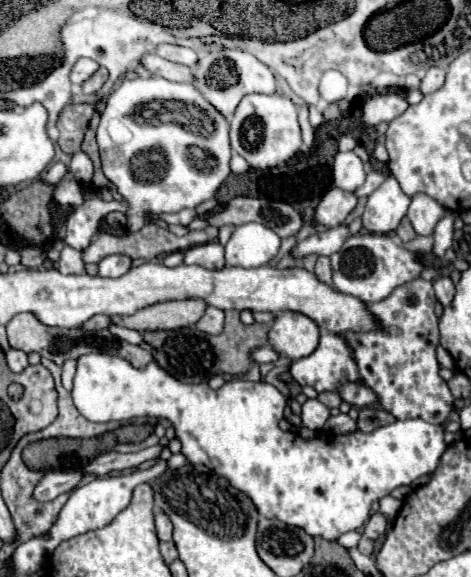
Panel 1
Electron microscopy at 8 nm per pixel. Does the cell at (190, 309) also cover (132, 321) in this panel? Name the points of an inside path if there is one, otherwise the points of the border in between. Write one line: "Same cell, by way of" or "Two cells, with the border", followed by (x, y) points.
Same cell, by way of (161, 316)

